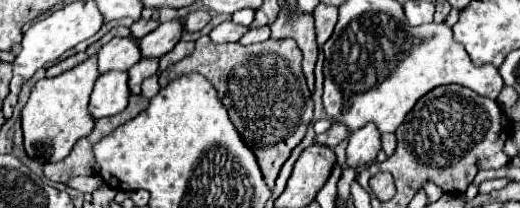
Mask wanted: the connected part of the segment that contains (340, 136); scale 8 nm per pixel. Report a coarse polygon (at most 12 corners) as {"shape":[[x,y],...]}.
{"shape":[[333,122],[315,142],[335,148],[349,136],[343,122]]}

